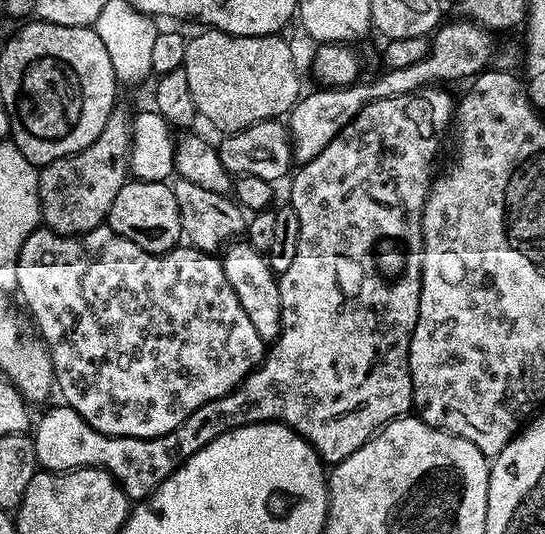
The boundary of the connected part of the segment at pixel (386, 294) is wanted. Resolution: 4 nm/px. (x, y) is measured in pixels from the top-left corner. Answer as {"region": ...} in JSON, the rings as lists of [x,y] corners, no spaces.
{"region":[[[432,86],[428,96],[404,96],[397,94],[394,98],[375,100],[366,105],[357,116],[345,126],[309,164],[301,164],[295,169],[292,180],[292,200],[290,206],[298,214],[298,250],[294,254],[294,262],[290,270],[279,273],[280,301],[282,302],[282,318],[280,319],[280,336],[265,351],[264,361],[240,383],[233,392],[228,392],[222,398],[206,402],[186,422],[182,422],[173,432],[161,436],[151,436],[143,440],[137,436],[107,436],[90,426],[74,409],[67,406],[52,408],[44,417],[37,419],[34,424],[34,450],[36,463],[46,472],[73,472],[76,468],[101,468],[112,475],[120,489],[126,493],[129,501],[139,502],[147,498],[174,470],[178,470],[202,446],[209,444],[214,438],[226,434],[231,428],[245,428],[247,424],[261,422],[279,422],[288,425],[293,432],[304,437],[312,449],[320,456],[325,465],[340,464],[347,456],[354,454],[370,437],[375,436],[390,420],[398,420],[401,416],[411,413],[412,406],[412,375],[408,369],[408,347],[412,341],[412,331],[418,318],[420,305],[420,255],[424,249],[420,219],[424,203],[428,197],[434,179],[432,167],[436,164],[436,155],[440,152],[440,123],[451,125],[454,120],[454,96],[448,92],[439,92],[439,87]]]}

